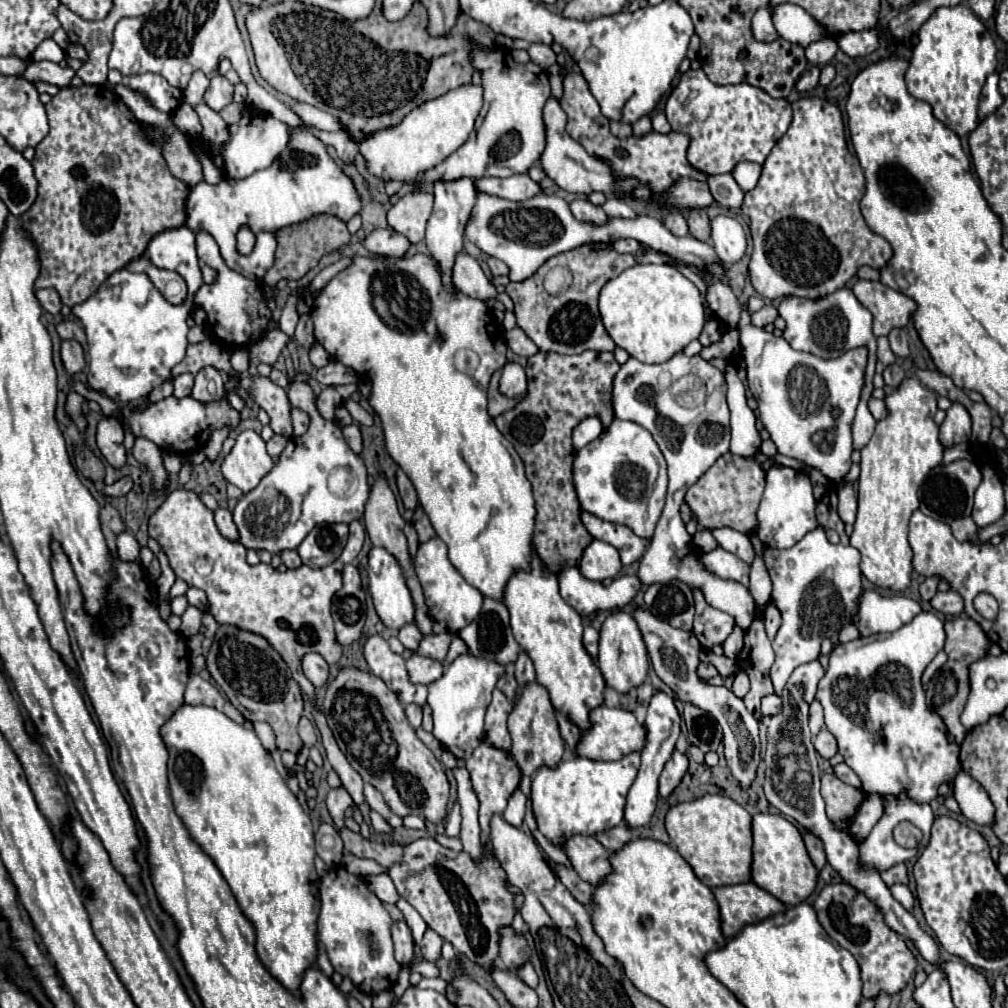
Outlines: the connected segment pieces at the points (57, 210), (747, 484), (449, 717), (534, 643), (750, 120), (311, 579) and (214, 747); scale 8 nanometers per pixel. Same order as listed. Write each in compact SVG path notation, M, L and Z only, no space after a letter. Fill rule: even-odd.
M106 85L60 89L46 105L46 113L50 133L36 145L32 159L34 175L40 183L38 199L18 221L38 249L40 275L34 287L52 287L64 305L74 307L86 301L114 271L142 257L154 235L184 225L188 185L168 171L162 149L144 137L142 123Z
M720 457L686 493L686 503L692 509L692 515L704 529L714 527L732 527L740 533L750 533L756 529L756 509L764 491L764 475L766 471L760 467L758 461L746 457L726 459ZM730 469L734 469L734 479Z
M460 655L456 657L450 667L444 671L444 675L428 685L428 705L432 707L434 717L434 729L432 735L444 745L446 751L450 751L460 763L466 761L472 751L482 743L482 731L484 731L484 713L490 705L490 693L498 681L498 677L504 675L504 665L474 657L474 655Z
M534 553L532 571L516 571L504 591L510 611L514 639L530 655L536 667L536 681L550 693L556 711L566 715L582 731L590 729L590 711L604 703L604 679L596 661L582 645L582 617L558 593L558 577Z
M690 69L666 101L666 117L672 131L690 137L690 165L706 175L720 175L730 173L740 161L764 163L776 141L790 127L792 109L786 99L770 99L770 95L760 87L752 87L748 83L716 85L702 69Z
M176 489L168 493L166 501L160 505L160 509L150 517L148 533L152 539L156 539L166 553L170 567L174 569L176 577L186 581L190 587L198 587L208 595L208 613L216 619L220 625L234 625L238 629L262 635L286 661L294 681L300 685L300 689L308 695L312 703L312 715L314 723L320 729L322 743L326 749L326 757L332 765L332 769L338 773L338 777L344 783L344 789L350 793L354 803L362 803L362 777L358 771L354 771L348 763L348 759L342 755L340 747L336 745L336 739L326 723L324 713L320 713L314 705L314 685L304 677L302 673L302 657L306 653L320 653L324 659L326 655L342 655L342 645L336 641L334 633L334 621L330 613L332 597L342 587L342 569L344 565L352 563L356 555L362 549L366 531L360 521L350 523L350 537L342 551L342 555L320 569L286 569L280 573L272 565L258 563L248 565L246 563L246 547L240 543L228 541L220 535L214 523L214 513L200 501L200 497L186 489ZM206 561L206 569L200 569L200 563Z
M182 705L160 729L160 735L168 747L168 753L170 753L170 759L168 759L168 789L170 789L170 797L172 797L172 803L174 803L174 809L176 809L176 815L180 817L180 821L184 823L184 827L188 829L192 841L214 861L214 865L220 869L222 877L226 879L226 883L230 885L242 913L246 915L246 919L254 925L256 929L256 937L258 937L258 943L256 943L256 951L258 951L258 957L260 961L264 963L264 967L294 995L300 995L298 987L302 983L302 975L308 971L308 967L312 967L316 963L316 957L318 957L318 937L316 937L316 919L318 919L318 913L320 913L320 895L318 895L318 885L320 885L320 877L314 869L314 857L316 857L316 851L314 851L314 827L312 827L312 821L310 817L304 813L302 805L298 803L296 795L290 791L290 787L284 783L282 775L276 771L274 767L274 761L272 761L272 755L262 747L260 739L256 737L256 733L252 729L246 729L238 723L234 723L232 719L228 719L222 711L214 709L214 707L206 707L206 705Z

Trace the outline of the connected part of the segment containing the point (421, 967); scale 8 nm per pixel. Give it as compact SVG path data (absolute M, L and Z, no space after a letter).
M422 961L422 963L414 965L414 971L418 971L422 977L438 977L440 975L440 969L436 967L436 963L430 963L430 961Z

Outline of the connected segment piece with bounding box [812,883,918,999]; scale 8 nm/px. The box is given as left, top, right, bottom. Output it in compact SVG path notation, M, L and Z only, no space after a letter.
M848 883L826 885L812 903L812 907L814 911L818 911L818 921L822 923L830 939L834 939L840 947L846 947L858 961L864 981L862 995L866 999L876 997L882 991L892 997L900 993L914 977L914 969L918 965L916 955L906 945L902 935L898 935L886 925L882 911L862 891L854 889Z

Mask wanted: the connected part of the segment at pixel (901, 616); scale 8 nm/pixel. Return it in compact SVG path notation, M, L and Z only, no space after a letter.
M866 591L854 615L854 625L862 637L868 637L872 633L896 631L920 611L920 605L908 597L882 597L876 591Z

